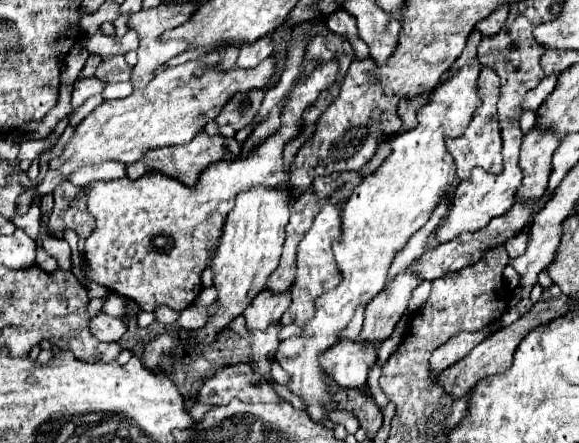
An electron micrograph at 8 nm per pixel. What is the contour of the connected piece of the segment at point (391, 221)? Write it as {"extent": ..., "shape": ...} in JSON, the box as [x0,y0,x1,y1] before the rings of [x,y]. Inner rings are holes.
{"extent":[275,61,481,423],"shape":[[[471,61],[455,75],[441,81],[431,93],[429,103],[417,109],[417,127],[391,139],[391,155],[375,173],[363,179],[343,207],[343,241],[333,245],[343,281],[319,297],[317,313],[303,327],[303,335],[283,341],[275,355],[281,367],[291,375],[291,383],[287,387],[303,397],[309,405],[307,413],[317,423],[327,417],[327,411],[335,409],[325,383],[327,375],[319,367],[319,355],[339,341],[339,333],[351,323],[355,309],[369,303],[385,287],[387,271],[397,251],[401,251],[411,235],[429,221],[433,209],[455,183],[457,167],[451,153],[445,149],[445,139],[461,137],[473,119],[475,109],[481,105],[477,95],[479,73],[479,61]]]}

